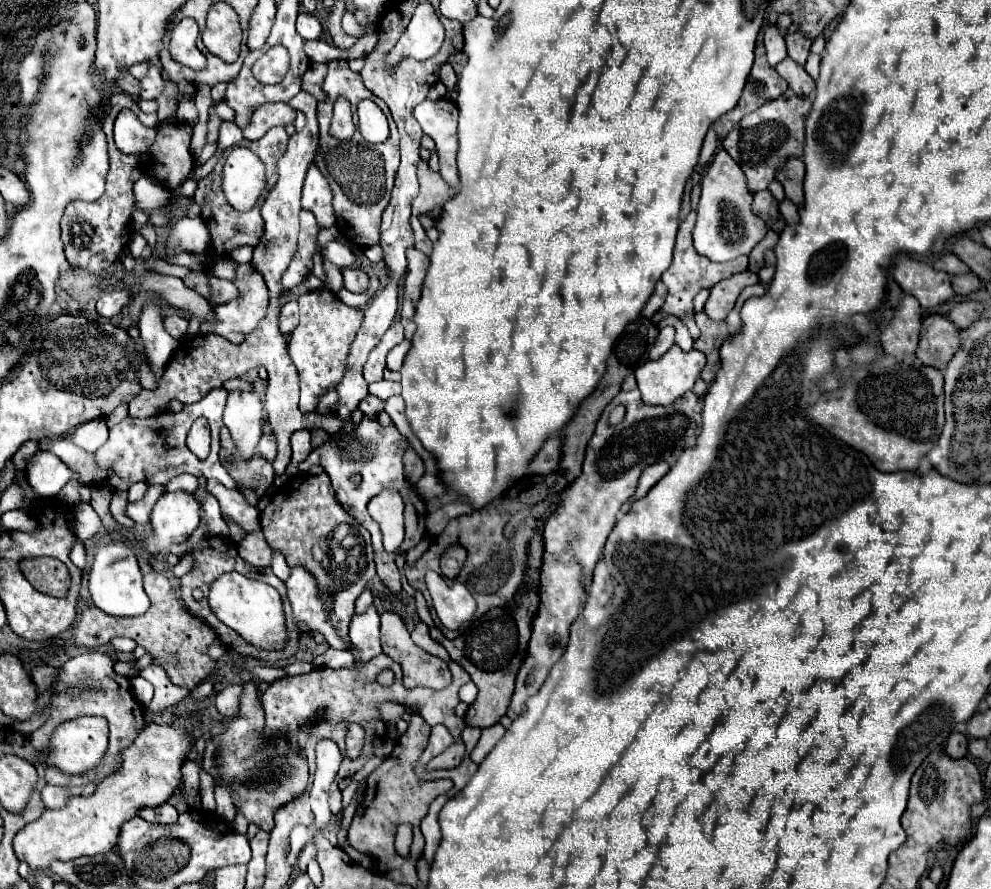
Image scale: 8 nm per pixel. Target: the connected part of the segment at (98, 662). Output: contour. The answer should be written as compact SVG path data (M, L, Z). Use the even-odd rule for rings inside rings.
M85 652L77 658L71 658L65 664L65 668L61 668L59 676L49 686L49 692L51 692L49 718L39 730L35 730L29 736L31 744L35 748L47 746L51 732L61 722L67 722L67 720L73 720L73 718L79 718L79 716L103 716L109 722L109 750L107 750L103 764L84 774L83 778L75 778L75 776L69 776L69 774L63 774L63 772L51 768L51 770L45 770L45 782L57 784L57 786L85 786L85 784L99 786L105 780L104 777L111 776L119 770L121 752L127 750L133 744L133 740L139 734L139 728L143 726L143 710L141 710L141 704L131 694L129 678L115 672L115 662L109 654Z

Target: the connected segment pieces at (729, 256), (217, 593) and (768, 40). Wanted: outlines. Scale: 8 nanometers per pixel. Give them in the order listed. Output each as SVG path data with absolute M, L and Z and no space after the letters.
M723 148L715 154L701 182L701 190L703 192L697 208L697 222L693 230L695 250L713 262L729 262L741 254L749 254L755 244L765 238L767 226L751 210L753 196L745 186L743 170Z
M239 572L221 574L211 584L211 592L209 592L209 606L215 612L215 616L223 624L239 632L247 642L265 650L282 650L287 644L288 633L282 605L280 594L275 588L263 582L249 580Z
M771 12L769 20L771 20L771 26L765 30L765 48L767 48L767 62L771 68L775 68L781 60L787 58L787 46L785 46L785 38L783 34L775 28L775 18L777 14Z

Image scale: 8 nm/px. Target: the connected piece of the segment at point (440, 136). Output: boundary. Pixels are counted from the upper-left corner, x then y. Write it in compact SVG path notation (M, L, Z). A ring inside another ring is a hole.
M425 100L415 108L415 118L421 124L423 132L429 134L437 144L439 174L449 186L459 184L456 161L458 117L458 108L449 100Z

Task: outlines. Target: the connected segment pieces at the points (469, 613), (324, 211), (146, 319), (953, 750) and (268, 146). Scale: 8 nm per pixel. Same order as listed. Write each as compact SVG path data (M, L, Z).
M427 572L425 582L433 598L433 608L445 628L457 630L473 618L477 604L465 584L437 572Z
M313 164L307 170L301 206L303 206L303 210L311 210L315 214L321 228L335 226L329 182L327 182L327 178L323 178L323 174Z
M149 302L143 312L141 312L141 320L139 320L139 332L141 332L141 340L145 346L145 356L151 364L151 370L155 374L157 380L161 380L167 362L171 360L173 352L179 346L179 340L169 336L163 330L163 320L159 314L159 306Z
M953 732L949 738L947 738L947 746L945 746L945 752L951 756L951 758L963 758L967 756L967 736L965 734L957 734Z
M275 126L261 140L255 140L255 142L241 140L241 144L239 144L239 146L253 150L263 162L267 162L267 190L271 190L273 184L277 182L277 160L287 150L287 140L289 140L289 136L287 136L285 128Z

